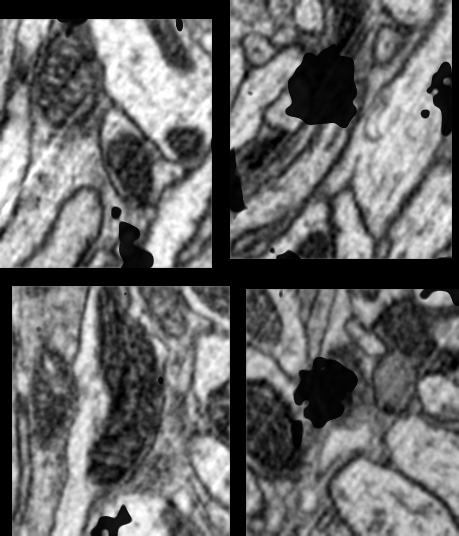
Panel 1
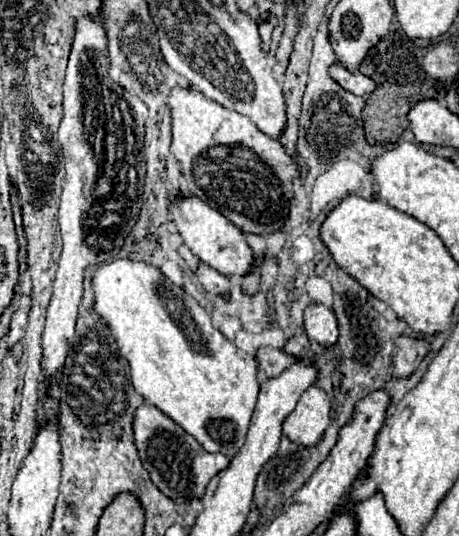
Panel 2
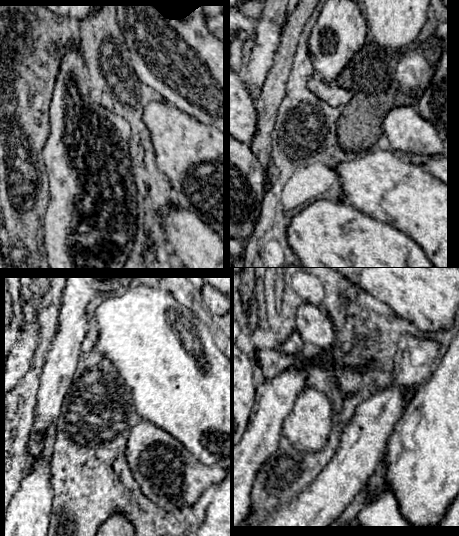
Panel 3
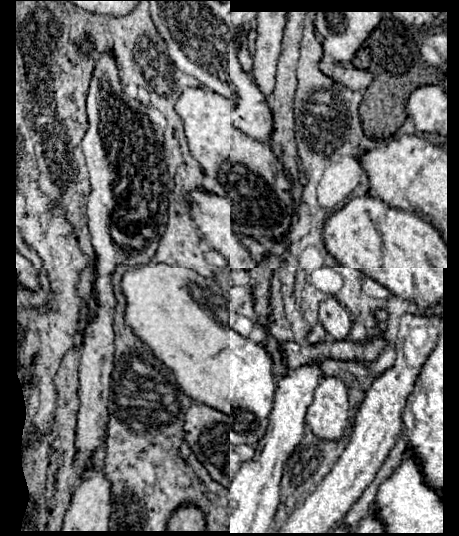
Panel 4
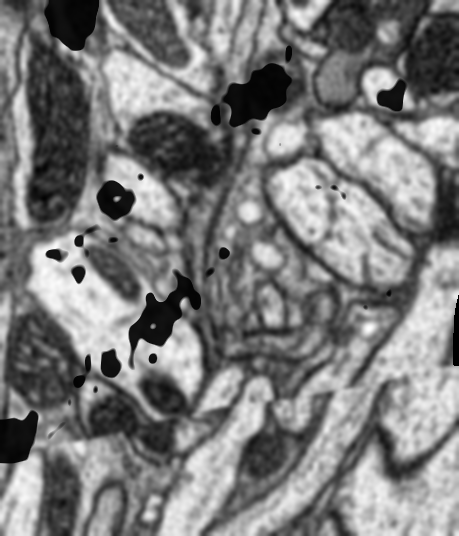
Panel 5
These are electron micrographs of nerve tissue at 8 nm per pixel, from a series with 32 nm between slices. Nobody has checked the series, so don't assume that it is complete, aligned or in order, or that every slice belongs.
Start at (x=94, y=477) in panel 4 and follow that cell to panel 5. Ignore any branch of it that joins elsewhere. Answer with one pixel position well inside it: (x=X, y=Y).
(x=20, y=508)

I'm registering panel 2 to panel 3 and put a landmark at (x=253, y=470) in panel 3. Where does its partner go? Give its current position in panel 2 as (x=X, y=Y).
(x=254, y=473)

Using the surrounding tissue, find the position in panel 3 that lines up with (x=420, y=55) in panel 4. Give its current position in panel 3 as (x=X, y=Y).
(x=396, y=74)

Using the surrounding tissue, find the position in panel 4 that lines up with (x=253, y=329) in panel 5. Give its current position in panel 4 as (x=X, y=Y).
(x=321, y=340)

